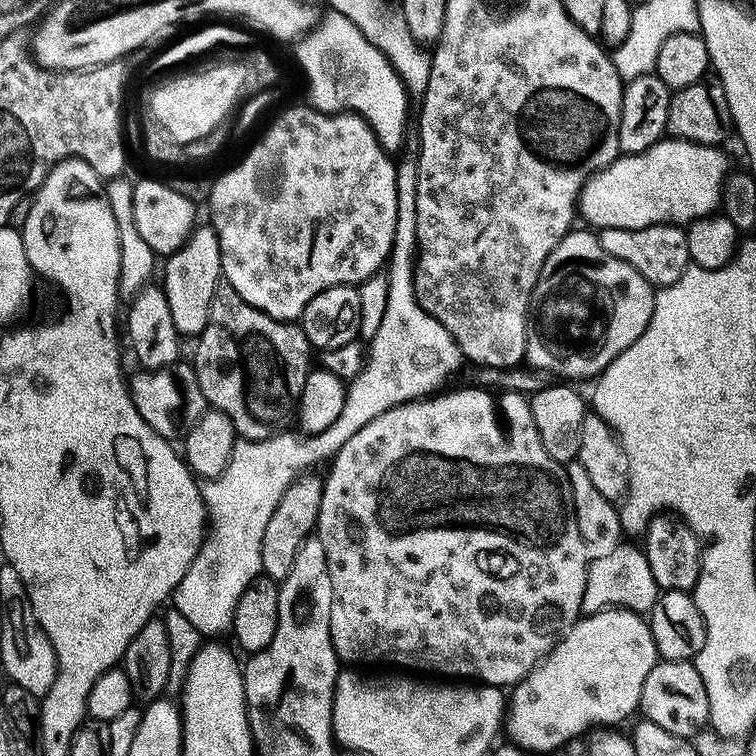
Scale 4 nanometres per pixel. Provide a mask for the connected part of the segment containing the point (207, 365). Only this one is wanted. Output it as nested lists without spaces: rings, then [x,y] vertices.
[[[221,282],[216,286],[216,293],[210,302],[210,314],[206,326],[200,331],[196,344],[194,367],[198,386],[202,386],[205,401],[215,411],[226,414],[234,426],[237,437],[246,440],[265,440],[278,436],[293,423],[300,395],[310,371],[308,359],[314,355],[304,329],[299,323],[270,318],[262,310],[250,306],[229,286]]]

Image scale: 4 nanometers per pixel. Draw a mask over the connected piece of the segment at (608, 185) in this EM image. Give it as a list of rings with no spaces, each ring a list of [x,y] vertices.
[[[661,138],[648,149],[631,154],[621,154],[610,166],[588,177],[580,191],[578,212],[589,220],[593,229],[645,228],[655,224],[687,226],[703,216],[713,215],[721,207],[724,181],[729,175],[728,160],[719,147],[696,144],[692,140]]]

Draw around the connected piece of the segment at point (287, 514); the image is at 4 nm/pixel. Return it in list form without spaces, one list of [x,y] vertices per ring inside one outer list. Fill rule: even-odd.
[[[309,470],[297,476],[296,481],[282,494],[278,506],[274,506],[274,514],[270,514],[270,522],[266,522],[266,534],[262,534],[262,546],[260,547],[262,554],[260,570],[269,580],[279,582],[286,578],[286,574],[290,574],[290,569],[294,567],[294,558],[298,558],[298,550],[302,542],[306,542],[306,538],[313,535],[318,510],[322,506],[322,490],[324,489],[324,476],[318,473],[319,471]]]

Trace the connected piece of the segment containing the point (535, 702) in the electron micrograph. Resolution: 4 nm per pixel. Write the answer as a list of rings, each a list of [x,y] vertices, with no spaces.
[[[611,607],[592,615],[581,615],[580,619],[560,637],[551,652],[519,684],[511,689],[512,696],[510,692],[510,699],[506,704],[506,719],[502,724],[503,731],[505,733],[508,731],[507,739],[515,744],[517,748],[522,748],[525,753],[532,754],[532,752],[552,752],[555,748],[562,747],[567,740],[572,740],[575,736],[580,735],[580,737],[583,737],[585,733],[597,726],[620,726],[620,723],[632,711],[635,713],[639,709],[640,699],[642,698],[642,682],[646,682],[646,674],[650,674],[650,670],[654,670],[657,662],[658,653],[656,643],[652,637],[652,629],[648,627],[647,619],[641,613],[632,612],[628,608]]]

